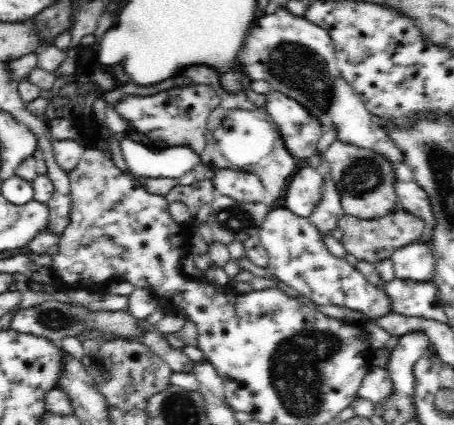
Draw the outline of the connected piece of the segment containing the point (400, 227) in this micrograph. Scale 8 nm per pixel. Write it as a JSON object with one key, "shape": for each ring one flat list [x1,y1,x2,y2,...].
{"shape":[[397,209,395,213,389,213,381,219,357,219,351,215,343,215,339,219,339,231,341,231,341,243,345,245,349,255,355,255,359,261,367,261,367,263,379,263,383,259,391,259,391,255,401,249,407,247,409,243,419,243,429,235,427,223,417,217,415,213]]}

